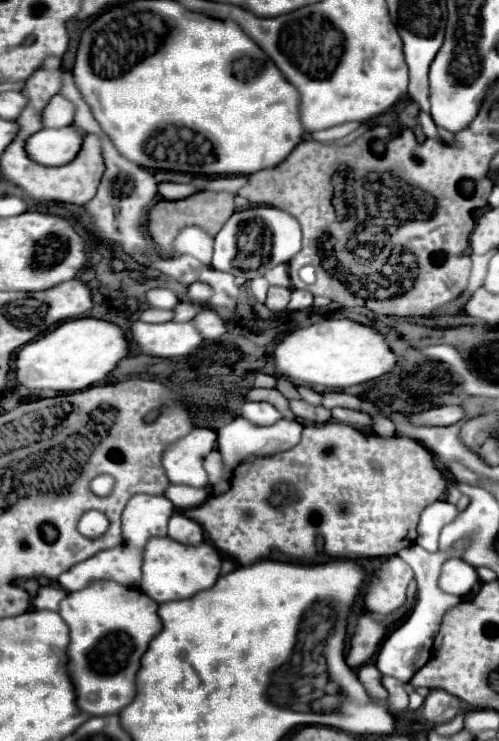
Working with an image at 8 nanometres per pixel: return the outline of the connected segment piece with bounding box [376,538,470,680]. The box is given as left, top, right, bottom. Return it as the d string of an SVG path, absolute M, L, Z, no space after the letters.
M464 538L464 540L458 540L450 550L446 552L426 552L424 548L420 548L418 544L412 544L410 548L404 548L398 556L402 560L406 560L406 564L412 566L414 574L416 574L416 584L418 584L418 602L414 604L410 616L384 640L380 652L378 652L378 658L376 658L376 666L382 674L386 676L394 676L398 680L410 680L410 674L412 674L412 664L414 664L414 656L418 656L418 652L422 648L432 648L432 642L434 642L434 636L438 634L438 628L440 628L440 622L442 622L442 616L454 608L456 604L462 602L460 596L452 596L452 594L446 594L444 590L438 588L438 576L440 576L440 568L446 560L450 558L462 558L462 552L466 550L466 546L470 544L470 538Z

